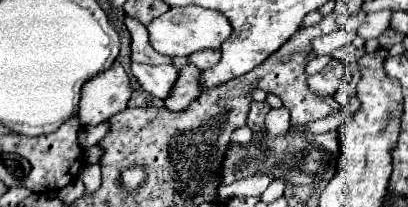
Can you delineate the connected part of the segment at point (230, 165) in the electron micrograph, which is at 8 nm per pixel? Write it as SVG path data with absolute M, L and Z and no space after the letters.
M252 102L248 114L248 126L252 128L252 142L248 146L230 144L228 154L224 154L224 162L220 168L222 184L232 184L234 180L242 180L254 174L268 174L272 178L282 178L286 184L304 186L304 184L316 184L322 180L330 180L336 174L338 164L338 134L334 130L324 134L312 134L312 132L298 132L292 134L292 128L280 136L270 136L264 126L264 116L268 114L270 106L266 102Z

